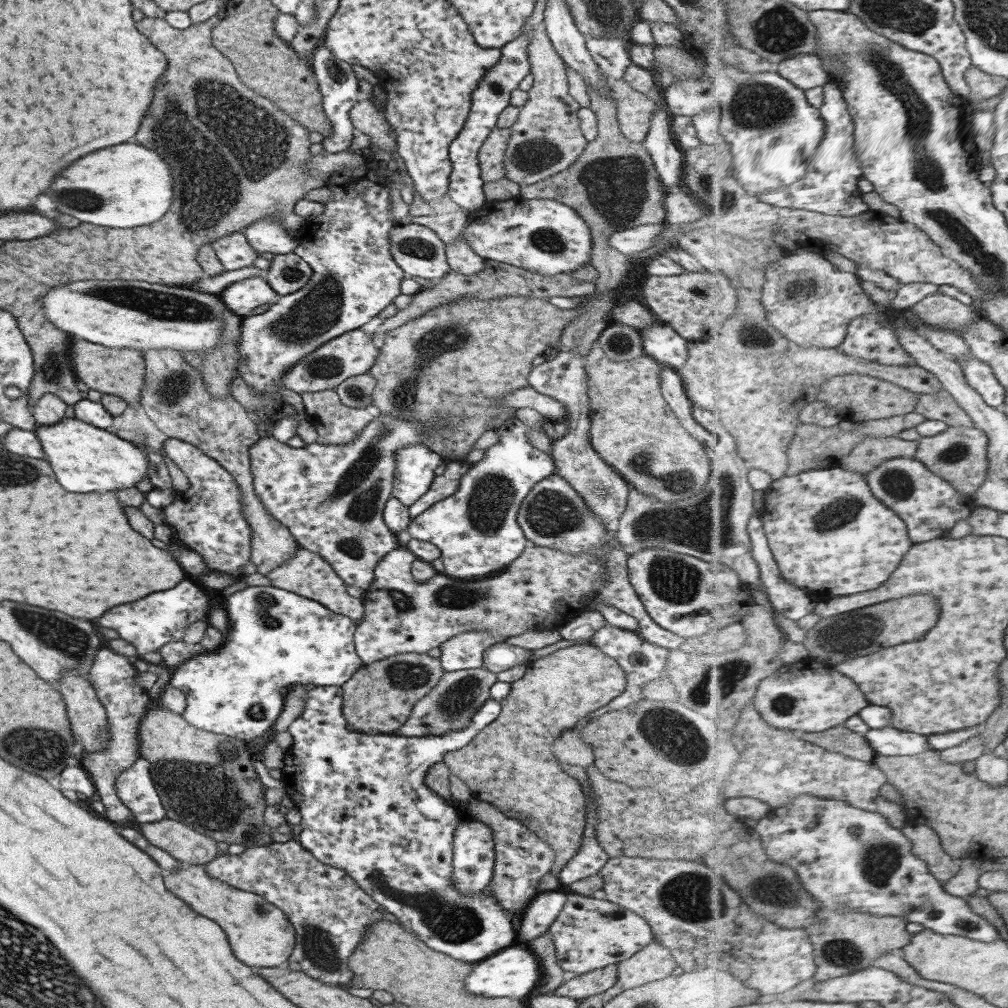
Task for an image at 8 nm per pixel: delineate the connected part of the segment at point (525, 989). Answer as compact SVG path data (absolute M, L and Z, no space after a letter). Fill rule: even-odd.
M511 945L474 963L472 972L465 978L465 989L479 997L524 998L534 990L541 975L538 957L520 946L516 948Z

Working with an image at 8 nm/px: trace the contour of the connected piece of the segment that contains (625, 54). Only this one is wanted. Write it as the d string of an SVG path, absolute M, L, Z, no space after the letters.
M596 37L585 41L585 45L596 65L612 83L622 79L630 64L633 64L629 57L629 43L620 37Z

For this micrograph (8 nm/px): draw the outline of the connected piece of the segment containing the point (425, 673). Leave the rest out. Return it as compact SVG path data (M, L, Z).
M402 653L363 665L341 686L346 724L362 733L394 734L408 720L415 704L438 684L444 673L441 660L427 653Z

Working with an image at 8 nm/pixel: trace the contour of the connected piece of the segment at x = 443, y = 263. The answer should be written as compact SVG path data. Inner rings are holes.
M398 223L390 230L390 252L396 265L408 277L420 277L433 282L443 279L450 272L446 256L446 244L432 228L416 223Z

